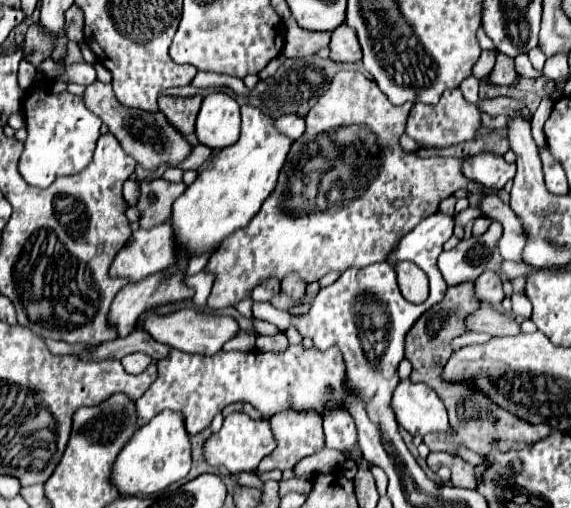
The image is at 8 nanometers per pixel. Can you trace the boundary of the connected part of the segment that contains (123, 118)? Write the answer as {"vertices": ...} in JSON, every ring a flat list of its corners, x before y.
{"vertices":[[94,81,92,85,88,85,86,95,84,95,84,103,88,105,88,109,92,113,96,113,108,125,110,133,118,139,122,149,148,171,158,169,164,163,180,163,192,151,188,141,166,121,166,117,160,111,158,113,146,113,142,109,130,109,130,107,122,105,116,99,110,83]]}

